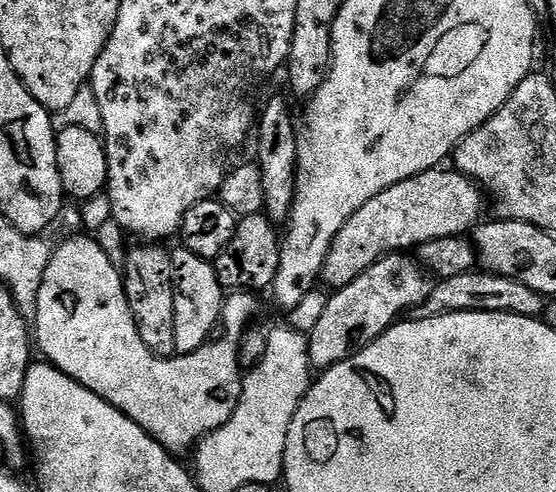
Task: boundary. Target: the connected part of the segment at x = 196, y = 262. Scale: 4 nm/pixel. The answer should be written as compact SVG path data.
M177 247L173 254L173 286L175 287L175 347L177 353L194 353L208 345L214 336L217 320L227 309L227 291L219 283L213 262L195 255L189 249Z

